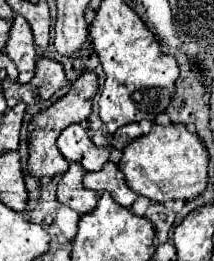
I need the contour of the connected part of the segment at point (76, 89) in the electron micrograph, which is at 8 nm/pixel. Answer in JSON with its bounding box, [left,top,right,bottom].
[28,72,98,178]

